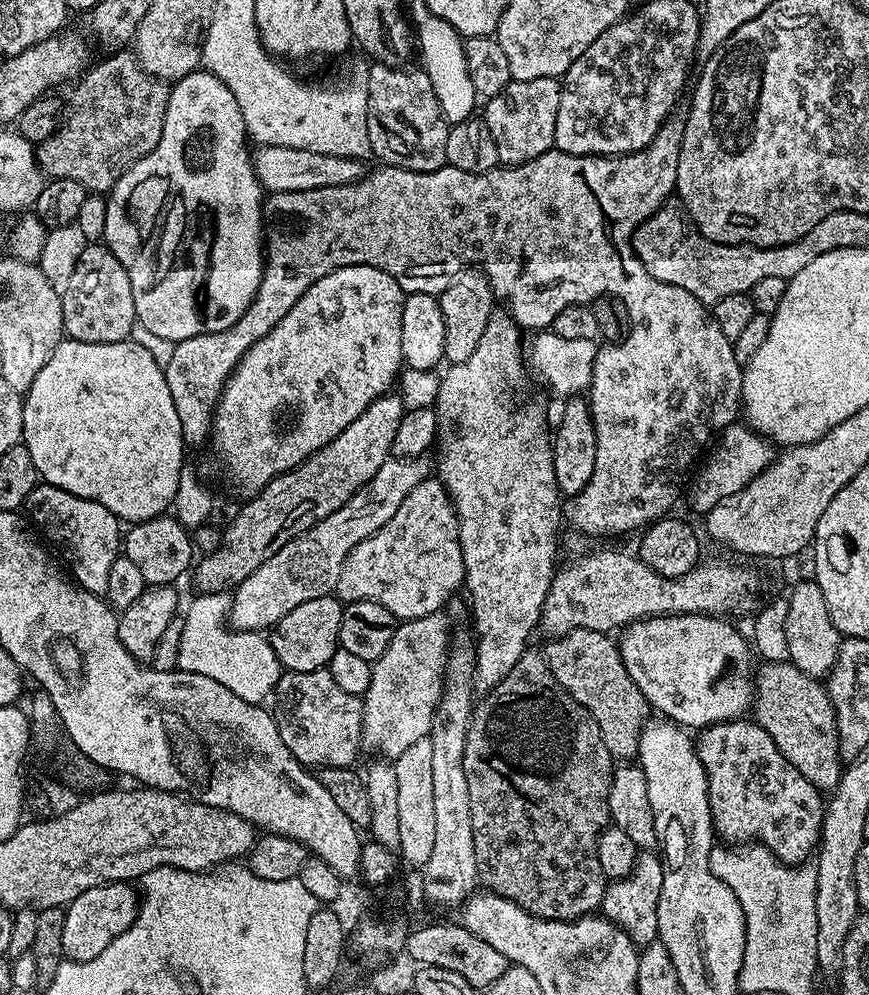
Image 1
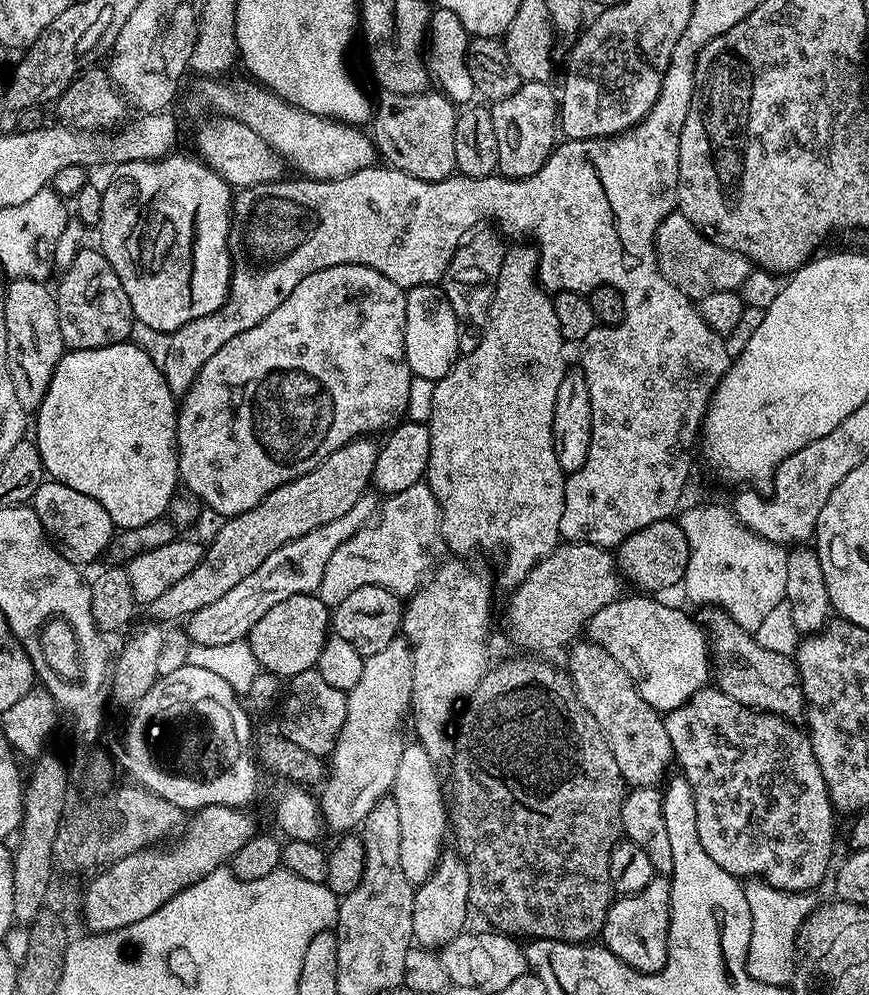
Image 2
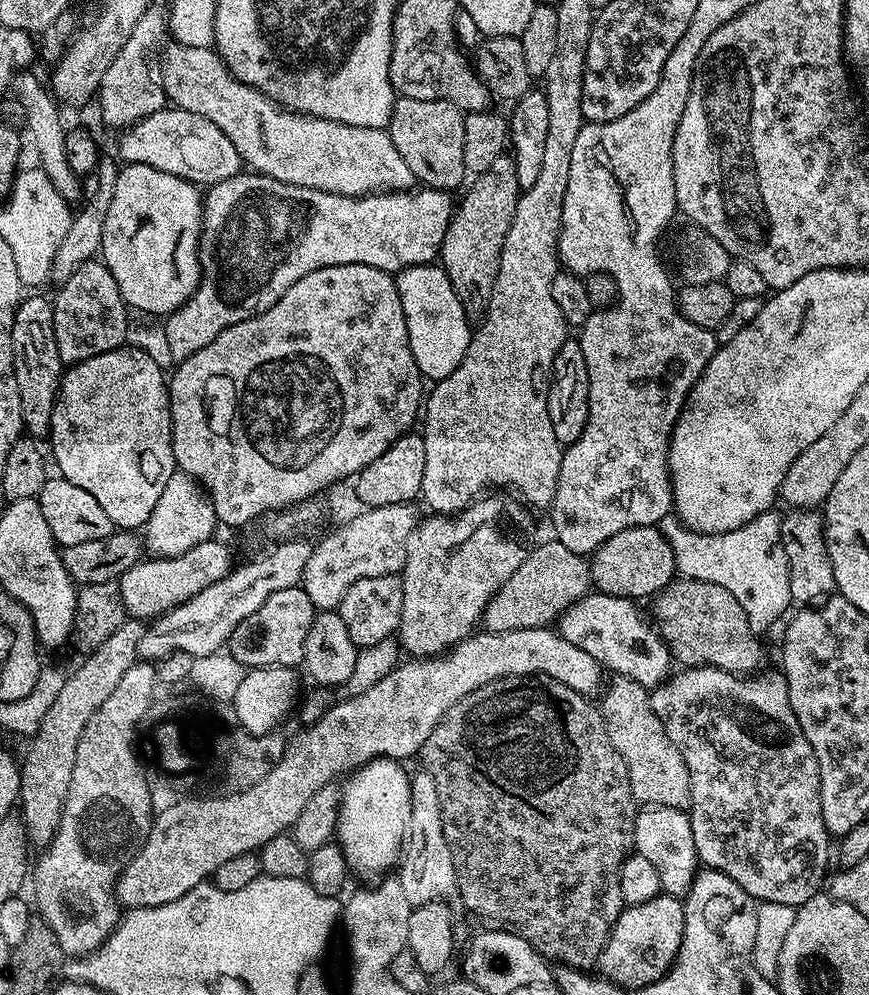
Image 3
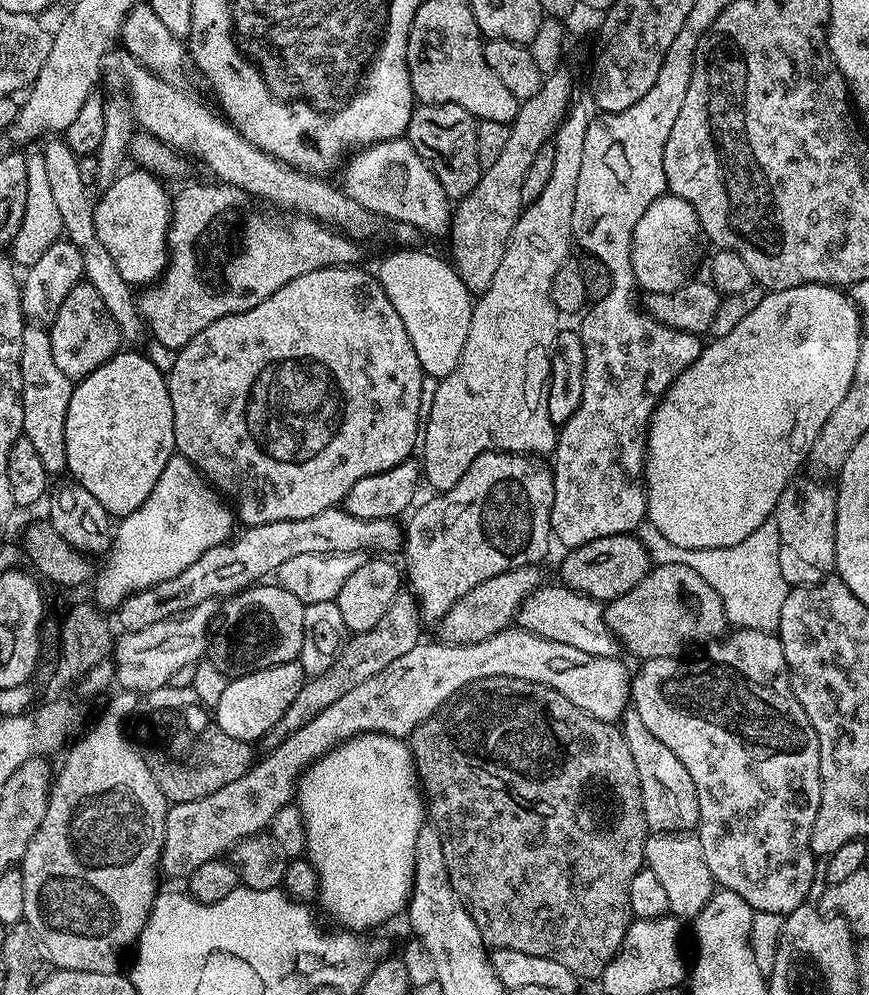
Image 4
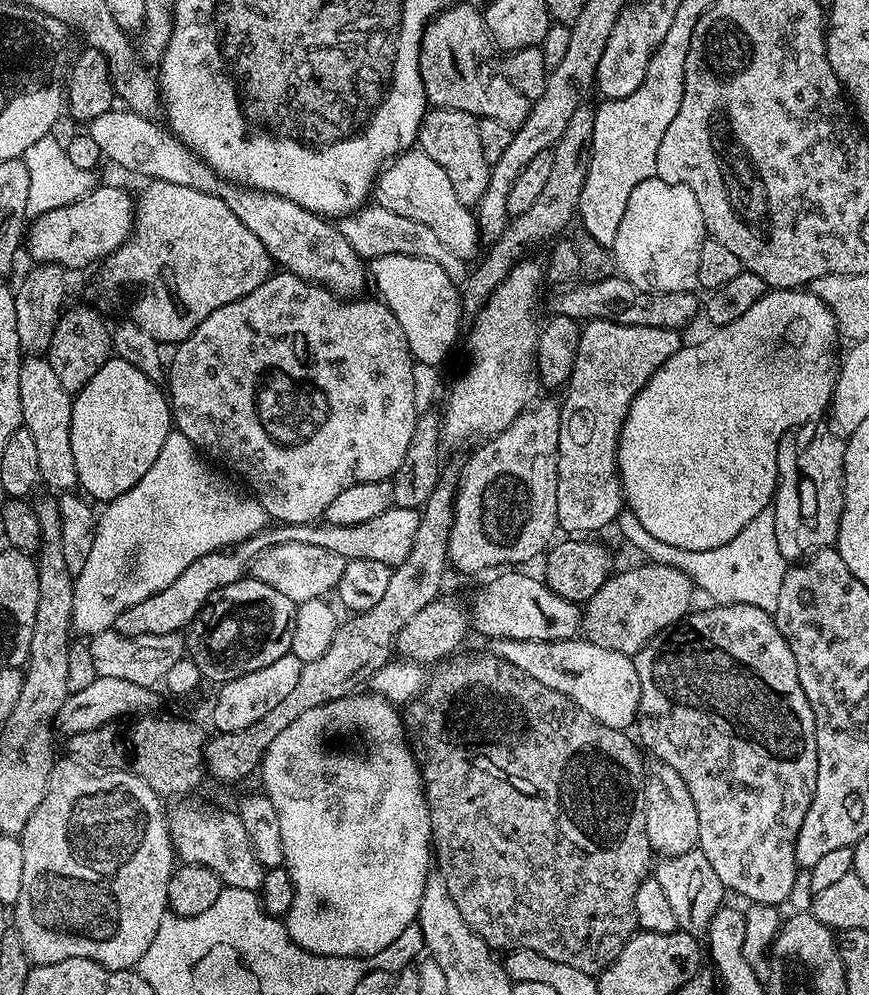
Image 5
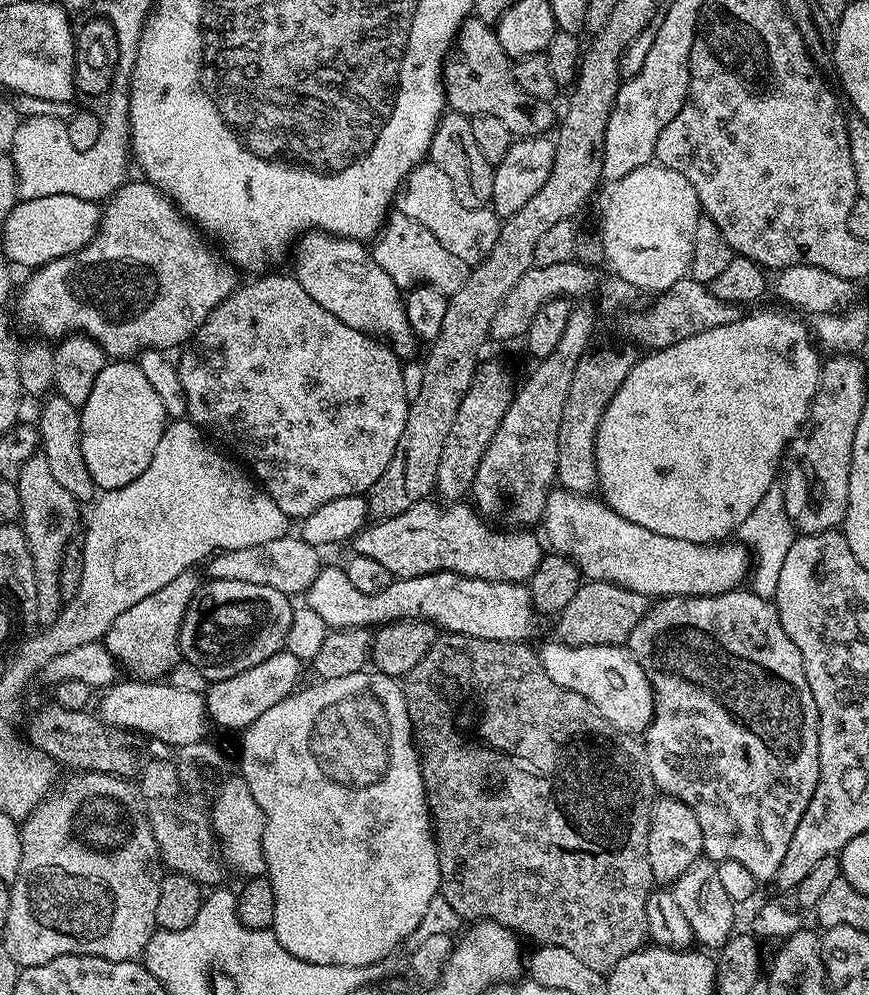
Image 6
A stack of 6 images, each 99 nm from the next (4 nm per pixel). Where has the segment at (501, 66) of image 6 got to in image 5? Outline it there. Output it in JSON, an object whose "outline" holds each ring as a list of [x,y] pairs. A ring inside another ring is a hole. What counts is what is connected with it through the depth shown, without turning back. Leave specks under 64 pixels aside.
{"outline":[[[453,3],[451,8],[436,13],[431,24],[424,27],[422,42],[420,43],[420,73],[424,83],[424,94],[428,97],[429,105],[437,108],[453,108],[469,112],[477,118],[494,118],[494,122],[502,122],[502,126],[518,129],[522,122],[526,122],[530,102],[504,77],[503,71],[492,64],[480,64],[476,68],[476,56],[484,52],[484,47],[489,47],[490,37],[488,28],[484,24],[484,13],[472,4]]]}

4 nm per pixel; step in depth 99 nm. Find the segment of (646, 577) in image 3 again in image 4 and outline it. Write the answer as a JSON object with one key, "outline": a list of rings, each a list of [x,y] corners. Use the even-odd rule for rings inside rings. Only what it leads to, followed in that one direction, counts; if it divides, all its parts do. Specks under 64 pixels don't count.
{"outline":[[[631,533],[610,535],[569,549],[560,566],[561,583],[584,596],[607,602],[620,597],[648,575],[652,561],[641,541]]]}

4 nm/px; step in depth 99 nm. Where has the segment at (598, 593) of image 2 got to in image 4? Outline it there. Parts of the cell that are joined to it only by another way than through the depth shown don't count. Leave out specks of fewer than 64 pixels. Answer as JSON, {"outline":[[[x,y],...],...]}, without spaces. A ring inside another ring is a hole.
{"outline":[[[536,566],[511,568],[478,582],[478,586],[469,592],[463,592],[438,622],[439,639],[446,644],[473,644],[489,640],[503,628],[509,627],[517,619],[524,599],[541,587],[540,570]]]}

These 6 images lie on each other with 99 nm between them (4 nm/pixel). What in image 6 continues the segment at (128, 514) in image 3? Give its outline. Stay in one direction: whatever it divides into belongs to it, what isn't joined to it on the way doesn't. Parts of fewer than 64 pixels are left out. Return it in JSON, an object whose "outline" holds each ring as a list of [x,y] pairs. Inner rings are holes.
{"outline":[[[128,358],[105,363],[94,390],[90,390],[90,398],[80,409],[82,458],[86,458],[86,470],[90,470],[97,489],[121,488],[134,482],[150,466],[150,458],[154,458],[154,450],[169,423],[166,409],[139,363]]]}

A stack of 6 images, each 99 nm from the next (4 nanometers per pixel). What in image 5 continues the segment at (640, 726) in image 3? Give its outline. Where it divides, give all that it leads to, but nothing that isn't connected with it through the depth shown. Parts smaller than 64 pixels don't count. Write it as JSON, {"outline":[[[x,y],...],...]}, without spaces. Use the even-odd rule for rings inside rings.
{"outline":[[[659,762],[649,763],[646,775],[646,838],[650,838],[653,853],[667,858],[693,851],[700,842],[698,810],[694,810],[694,798],[690,798],[686,782],[682,782],[678,770]]]}

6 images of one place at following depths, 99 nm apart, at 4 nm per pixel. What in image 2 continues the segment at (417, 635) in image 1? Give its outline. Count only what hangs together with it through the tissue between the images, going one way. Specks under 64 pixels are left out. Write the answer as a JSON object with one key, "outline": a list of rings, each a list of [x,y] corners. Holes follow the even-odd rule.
{"outline":[[[397,638],[378,654],[366,656],[362,678],[347,694],[346,722],[330,753],[330,767],[318,792],[323,827],[333,828],[336,834],[359,829],[366,814],[374,810],[374,802],[389,795],[394,778],[398,778],[398,761],[406,743],[405,717],[412,706],[412,645]]]}

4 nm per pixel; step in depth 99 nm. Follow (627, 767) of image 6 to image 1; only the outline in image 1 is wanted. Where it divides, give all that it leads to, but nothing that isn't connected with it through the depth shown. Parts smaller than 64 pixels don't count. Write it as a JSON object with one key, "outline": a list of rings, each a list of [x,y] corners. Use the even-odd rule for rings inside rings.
{"outline":[[[524,651],[522,658],[518,658],[514,668],[510,670],[510,674],[506,674],[506,678],[502,678],[502,682],[498,682],[498,686],[481,699],[484,700],[481,704],[479,701],[475,705],[472,719],[468,722],[464,769],[466,786],[470,786],[476,879],[487,891],[498,893],[502,898],[522,906],[522,910],[543,920],[579,920],[582,916],[593,915],[599,909],[604,897],[606,877],[602,874],[602,865],[598,862],[598,838],[610,824],[608,799],[612,785],[614,758],[610,750],[606,750],[606,742],[602,742],[598,722],[594,722],[594,718],[590,718],[588,711],[556,681],[543,651],[532,651]]]}

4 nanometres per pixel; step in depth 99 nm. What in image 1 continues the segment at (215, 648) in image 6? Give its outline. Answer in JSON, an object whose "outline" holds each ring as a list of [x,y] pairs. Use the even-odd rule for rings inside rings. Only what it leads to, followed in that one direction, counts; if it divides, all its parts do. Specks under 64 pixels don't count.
{"outline":[[[332,594],[322,598],[310,598],[310,602],[294,606],[294,610],[290,610],[286,618],[279,620],[270,632],[272,649],[281,669],[289,672],[309,672],[327,668],[330,658],[334,658],[336,649],[340,647],[343,613],[344,604]]]}

